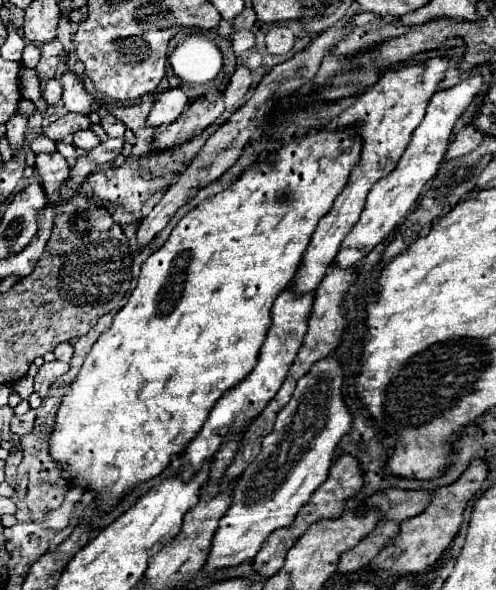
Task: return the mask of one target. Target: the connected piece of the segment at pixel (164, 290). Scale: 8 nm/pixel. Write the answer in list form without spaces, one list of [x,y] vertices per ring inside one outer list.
[[[322,129],[316,135],[306,135],[306,137],[300,137],[300,139],[294,139],[294,141],[284,141],[282,147],[278,151],[270,153],[264,163],[256,163],[250,169],[246,169],[244,175],[240,177],[240,181],[236,181],[224,193],[218,193],[216,197],[210,197],[208,201],[202,201],[196,209],[192,209],[186,217],[182,217],[180,223],[174,227],[172,235],[168,237],[168,241],[142,263],[138,285],[132,291],[128,303],[114,315],[112,327],[98,337],[98,341],[94,343],[92,351],[88,353],[80,373],[76,375],[74,383],[70,385],[70,391],[64,395],[62,405],[56,413],[54,431],[52,431],[50,441],[48,441],[52,461],[56,465],[64,465],[64,469],[70,473],[68,483],[72,487],[92,491],[96,495],[98,507],[102,511],[114,509],[124,499],[124,495],[130,493],[136,485],[158,477],[170,465],[170,459],[174,455],[182,455],[186,445],[202,429],[202,425],[208,419],[208,413],[212,411],[216,401],[228,389],[236,387],[236,383],[240,383],[256,367],[258,351],[264,343],[268,325],[272,323],[270,309],[274,305],[274,299],[278,297],[278,293],[282,293],[282,289],[286,289],[292,283],[292,279],[296,275],[296,269],[300,265],[302,253],[306,251],[318,221],[330,211],[334,199],[346,187],[350,171],[358,163],[360,151],[362,151],[362,141],[360,141],[360,137],[354,129],[348,129],[348,131]]]

